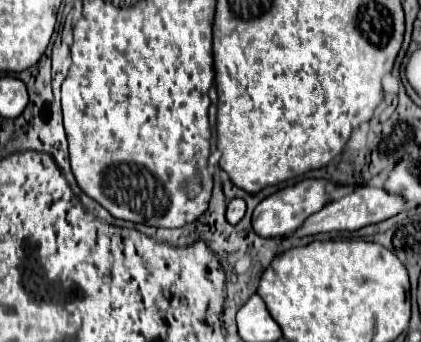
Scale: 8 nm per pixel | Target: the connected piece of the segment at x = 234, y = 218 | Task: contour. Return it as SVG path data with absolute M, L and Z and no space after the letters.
M240 198L230 200L228 210L226 210L226 220L228 220L230 224L238 224L238 222L242 220L244 212L246 212L246 202L244 202L244 200L240 200Z

